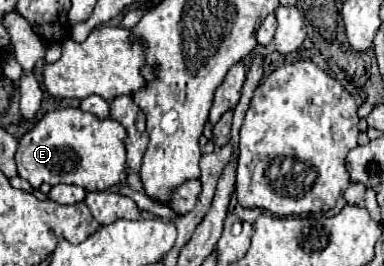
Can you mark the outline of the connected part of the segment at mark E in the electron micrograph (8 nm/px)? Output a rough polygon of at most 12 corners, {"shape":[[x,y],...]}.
{"shape":[[46,112],[18,142],[32,188],[126,178],[116,120]]}

